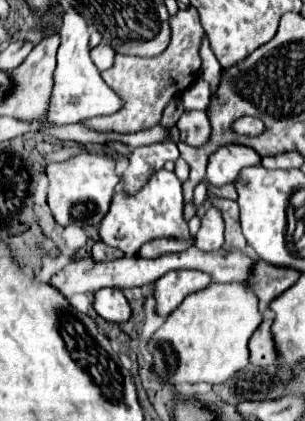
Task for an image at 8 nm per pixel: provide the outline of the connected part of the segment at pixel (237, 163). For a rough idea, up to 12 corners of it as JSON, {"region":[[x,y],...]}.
{"region":[[223,146],[209,158],[211,186],[235,182],[261,162],[245,146]]}

